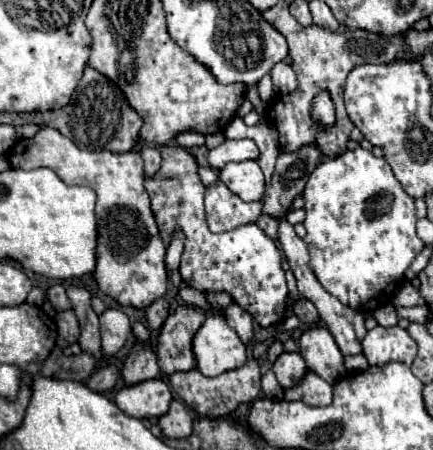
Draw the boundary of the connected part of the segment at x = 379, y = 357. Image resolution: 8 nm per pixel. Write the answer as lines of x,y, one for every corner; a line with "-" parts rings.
377,325
363,339
363,355
371,365
385,365
389,361
401,361
411,365
413,359
417,357
417,343
399,325
395,327

